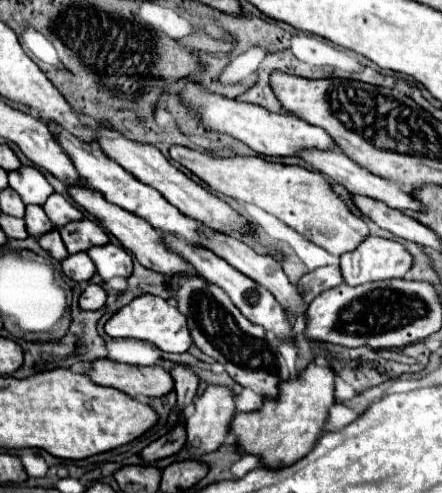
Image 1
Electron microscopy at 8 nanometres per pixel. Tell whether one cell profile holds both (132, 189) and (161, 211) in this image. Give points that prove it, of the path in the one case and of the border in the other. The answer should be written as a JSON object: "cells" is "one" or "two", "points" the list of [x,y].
{"cells":"one","points":[[141,187]]}

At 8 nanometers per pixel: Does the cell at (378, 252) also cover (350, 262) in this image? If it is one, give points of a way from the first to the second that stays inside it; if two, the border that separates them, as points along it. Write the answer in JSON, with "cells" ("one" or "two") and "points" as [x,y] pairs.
{"cells":"one","points":[[357,280],[348,270]]}

